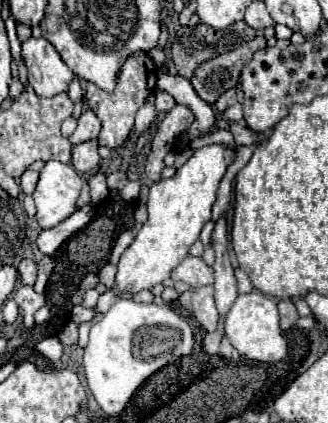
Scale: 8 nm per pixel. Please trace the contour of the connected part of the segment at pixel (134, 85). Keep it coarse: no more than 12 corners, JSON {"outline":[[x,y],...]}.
{"outline":[[145,51],[121,67],[117,87],[87,85],[85,101],[103,123],[99,145],[117,149],[157,81]]}

